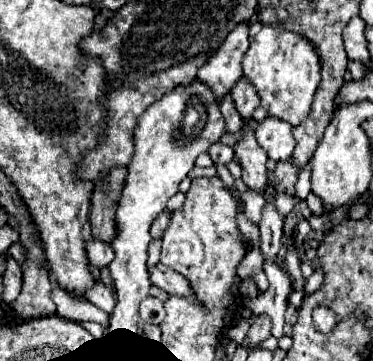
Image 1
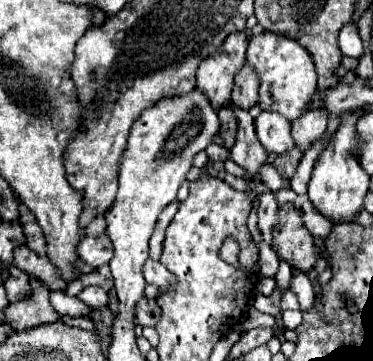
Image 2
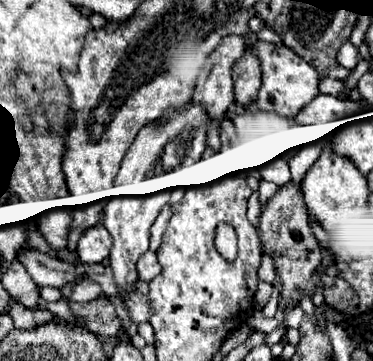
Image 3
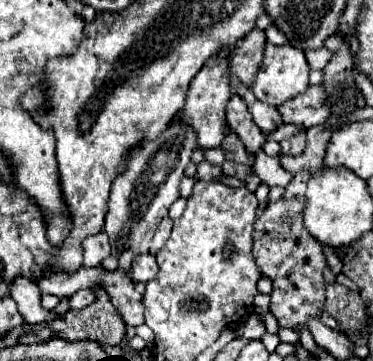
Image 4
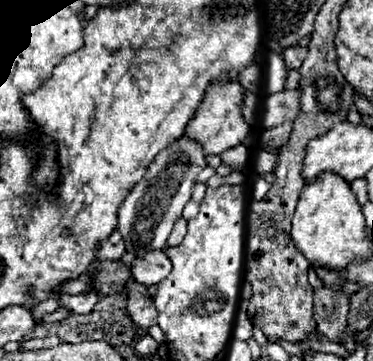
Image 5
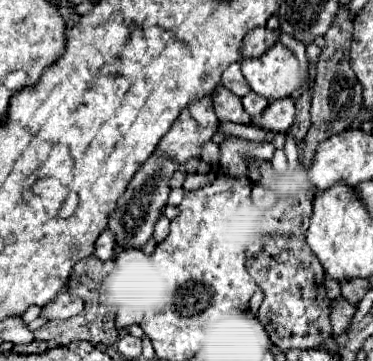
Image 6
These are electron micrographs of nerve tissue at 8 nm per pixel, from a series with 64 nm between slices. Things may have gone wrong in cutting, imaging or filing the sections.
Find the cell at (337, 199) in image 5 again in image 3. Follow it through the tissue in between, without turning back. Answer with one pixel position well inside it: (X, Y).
(335, 195)

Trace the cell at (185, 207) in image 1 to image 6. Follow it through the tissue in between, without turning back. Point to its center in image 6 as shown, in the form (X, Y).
(198, 278)

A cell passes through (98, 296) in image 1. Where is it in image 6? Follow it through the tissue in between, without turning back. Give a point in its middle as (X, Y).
(65, 306)

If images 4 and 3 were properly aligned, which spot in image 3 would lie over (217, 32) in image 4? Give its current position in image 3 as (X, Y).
(217, 33)

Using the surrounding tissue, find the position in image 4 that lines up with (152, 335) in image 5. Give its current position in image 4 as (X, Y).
(138, 335)

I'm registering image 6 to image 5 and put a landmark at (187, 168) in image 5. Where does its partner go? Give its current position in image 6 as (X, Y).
(170, 167)

